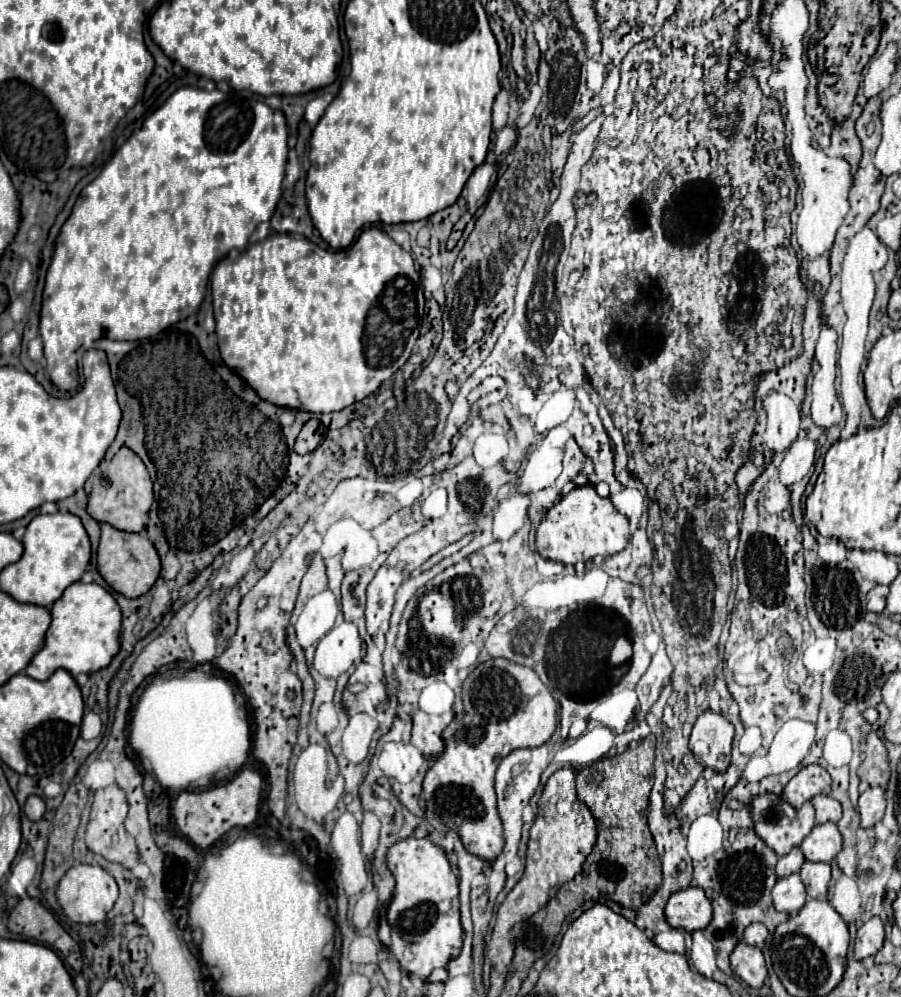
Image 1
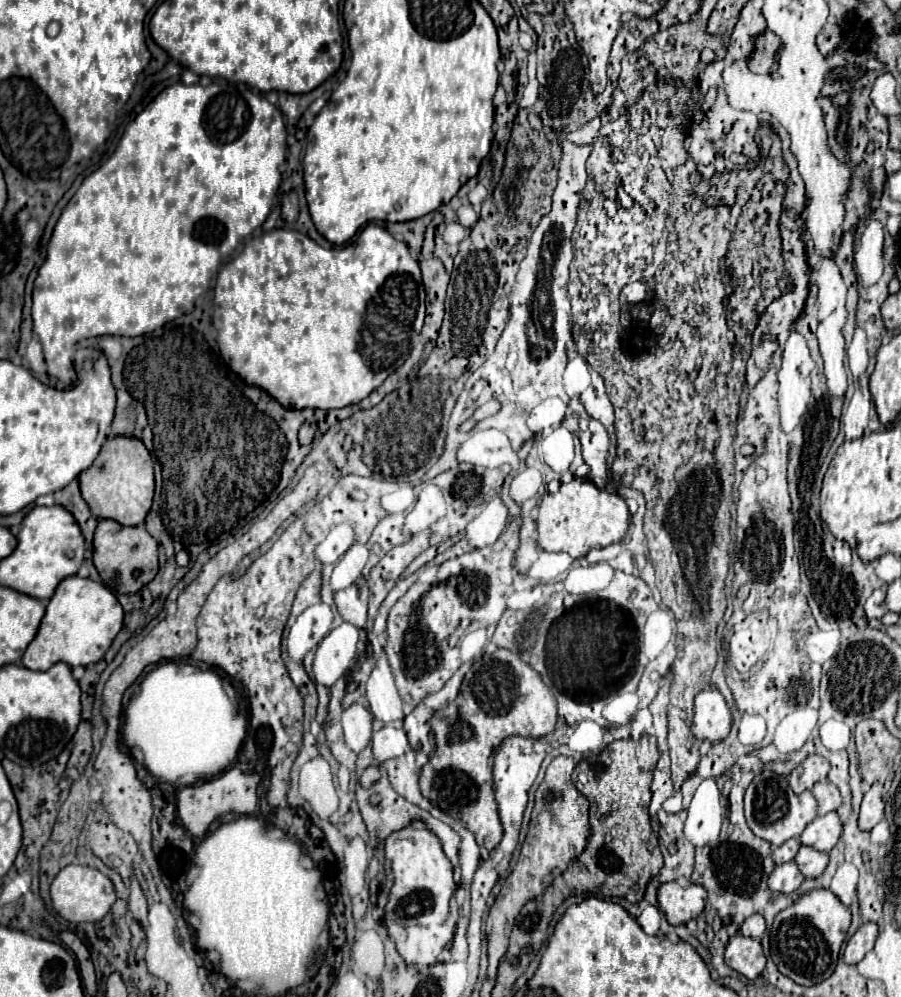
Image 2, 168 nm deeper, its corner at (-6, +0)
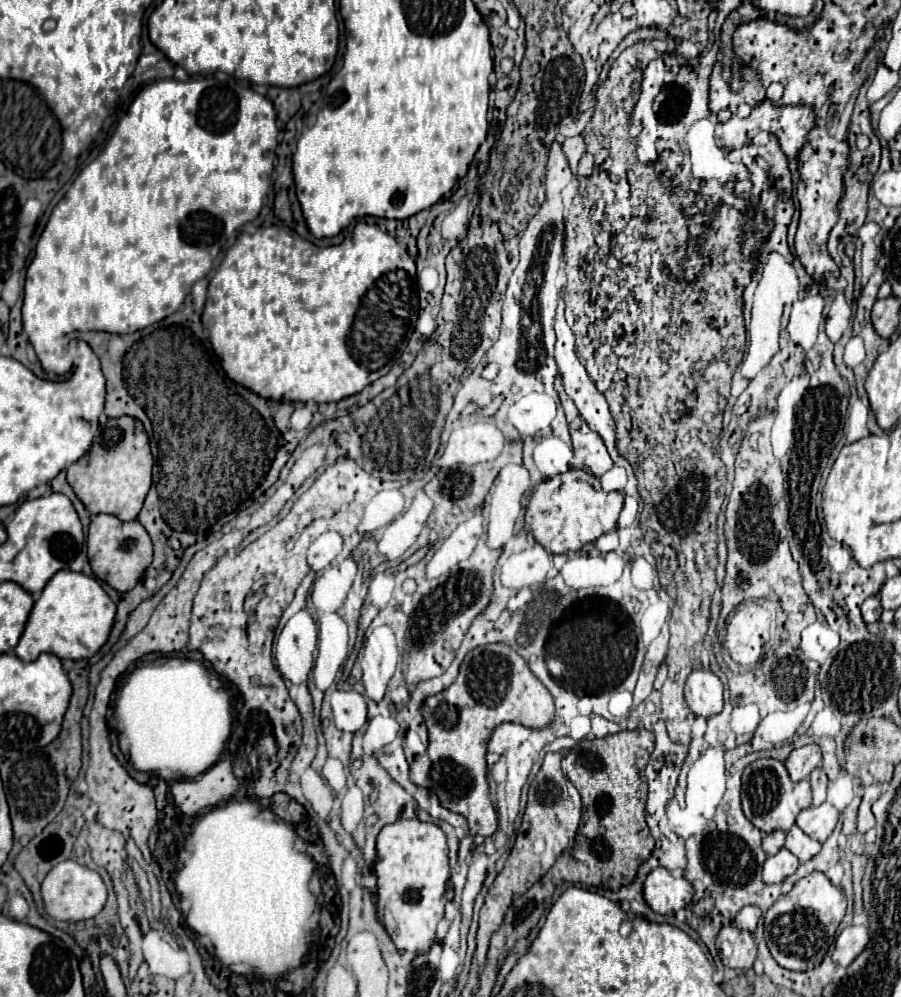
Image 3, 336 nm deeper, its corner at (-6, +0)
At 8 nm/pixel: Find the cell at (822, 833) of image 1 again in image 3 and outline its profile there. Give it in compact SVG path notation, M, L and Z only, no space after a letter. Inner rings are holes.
M823 803L819 807L809 807L807 811L801 811L797 825L811 839L823 843L833 833L837 821L839 821L839 811L831 803Z

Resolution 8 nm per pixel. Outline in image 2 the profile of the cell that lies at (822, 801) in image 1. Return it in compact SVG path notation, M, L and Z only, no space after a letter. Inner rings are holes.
M819 781L815 783L815 787L811 789L815 799L817 799L817 805L819 805L819 815L825 815L829 811L835 811L839 805L841 805L841 795L839 795L839 789L829 783L829 781Z

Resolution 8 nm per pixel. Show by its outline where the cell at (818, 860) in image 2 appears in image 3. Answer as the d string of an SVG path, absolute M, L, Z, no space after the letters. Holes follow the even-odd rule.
M793 827L793 829L787 833L785 847L787 847L801 863L813 859L813 857L821 851L821 843L815 841L815 839L811 839L809 835L805 835L799 827Z

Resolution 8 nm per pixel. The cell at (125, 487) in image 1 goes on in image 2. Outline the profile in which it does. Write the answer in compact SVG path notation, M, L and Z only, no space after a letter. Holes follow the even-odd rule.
M107 437L95 463L79 473L79 489L97 519L113 519L121 525L141 525L153 499L153 461L141 439Z

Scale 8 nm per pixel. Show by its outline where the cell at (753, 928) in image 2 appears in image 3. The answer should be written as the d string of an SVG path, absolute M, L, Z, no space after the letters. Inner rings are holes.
M751 905L751 907L743 907L743 909L739 911L739 915L735 917L733 925L735 925L735 927L739 927L739 929L743 929L743 931L753 933L753 931L757 929L759 919L761 919L761 909Z

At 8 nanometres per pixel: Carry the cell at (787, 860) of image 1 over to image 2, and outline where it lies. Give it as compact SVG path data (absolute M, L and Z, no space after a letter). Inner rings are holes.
M789 839L787 843L783 843L779 847L773 847L771 857L773 857L773 861L777 865L781 865L781 863L787 863L787 861L793 861L797 851L799 851L799 841L797 839Z

